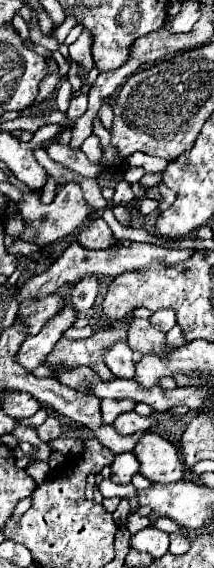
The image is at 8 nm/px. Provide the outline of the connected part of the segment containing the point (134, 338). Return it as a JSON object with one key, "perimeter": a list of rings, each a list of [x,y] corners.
{"perimeter":[[[141,318],[133,319],[129,323],[127,343],[133,351],[141,351],[143,355],[151,355],[151,353],[163,355],[163,351],[173,351],[175,349],[175,347],[167,345],[167,337],[165,337],[163,331],[153,327],[147,319]]]}

